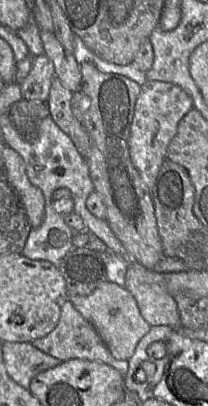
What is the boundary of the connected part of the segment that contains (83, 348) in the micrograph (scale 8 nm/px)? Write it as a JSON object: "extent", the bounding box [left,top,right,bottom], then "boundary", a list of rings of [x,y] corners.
{"extent":[31,301,128,375],"boundary":[[[70,301],[65,302],[56,327],[46,336],[31,342],[37,349],[62,361],[70,359],[87,359],[102,362],[120,371],[123,375],[128,370],[128,360],[117,360],[102,340],[96,328],[87,321]]]}

